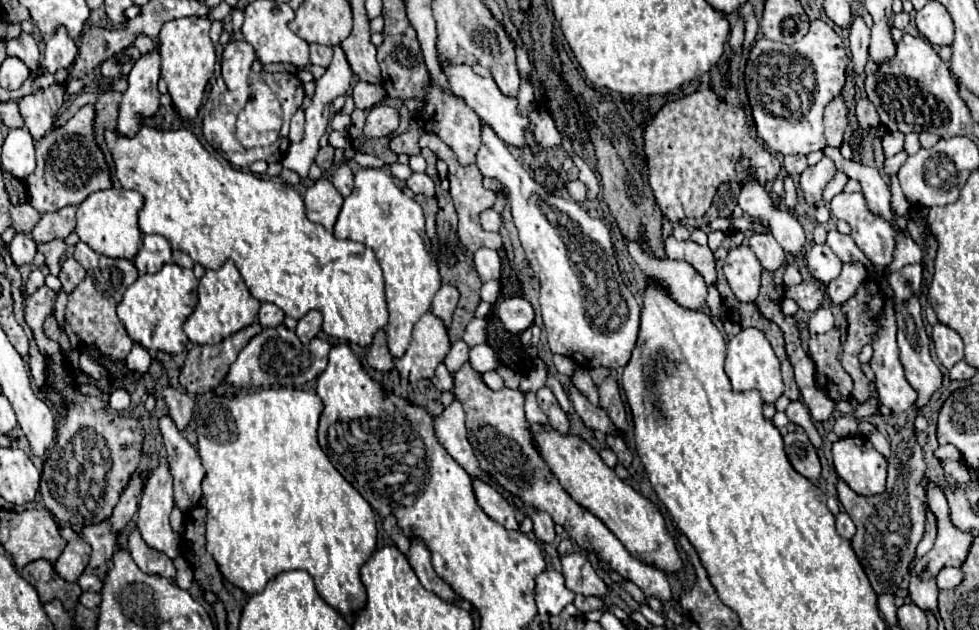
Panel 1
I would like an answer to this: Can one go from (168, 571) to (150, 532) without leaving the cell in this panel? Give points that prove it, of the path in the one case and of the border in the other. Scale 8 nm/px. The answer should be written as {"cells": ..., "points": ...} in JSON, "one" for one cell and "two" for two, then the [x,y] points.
{"cells":"two","points":[[136,529],[139,529],[141,538],[143,538],[145,544],[149,545],[149,548],[162,552],[172,559]]}

